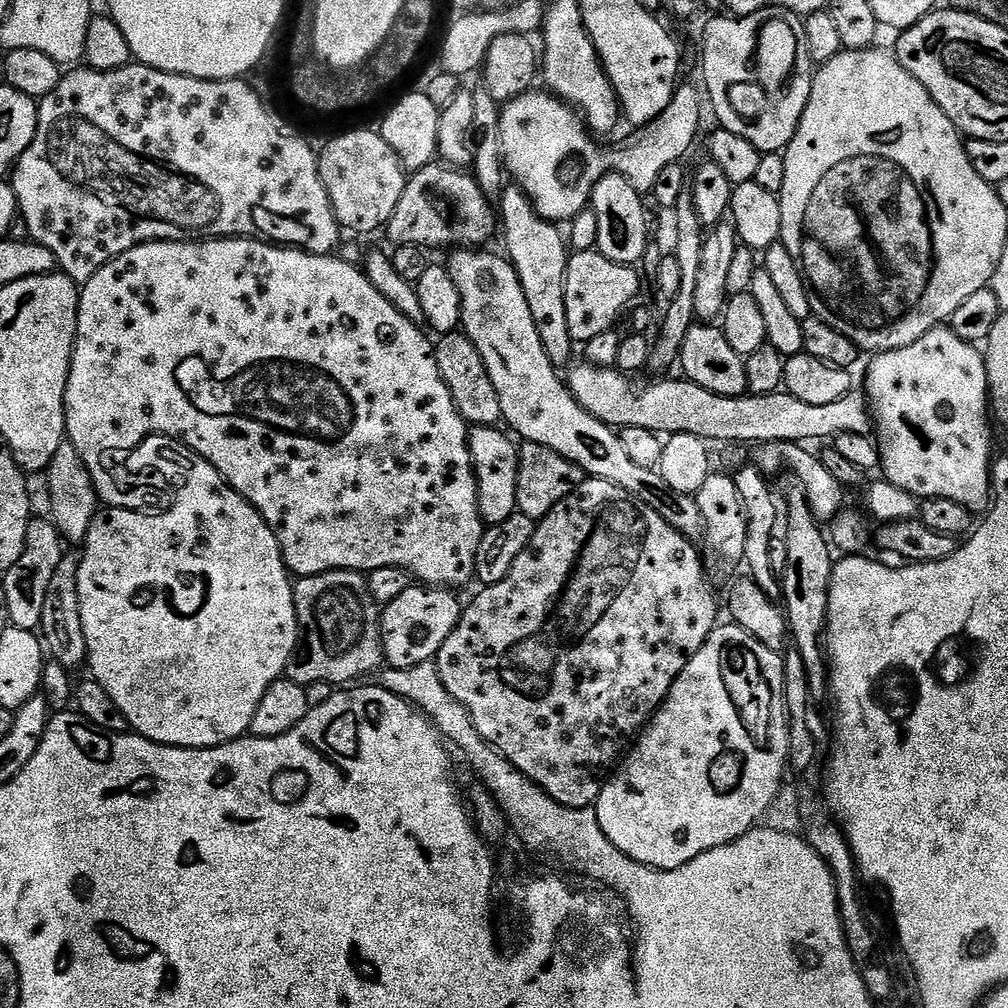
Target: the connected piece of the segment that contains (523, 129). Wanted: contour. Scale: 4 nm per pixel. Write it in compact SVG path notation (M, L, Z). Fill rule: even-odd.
M533 90L530 92L523 92L518 98L508 101L507 104L503 105L500 114L500 144L504 148L504 166L509 177L512 176L514 179L515 187L521 188L528 195L528 200L534 206L534 210L544 220L551 220L553 222L570 222L582 211L582 209L589 207L592 199L592 191L594 186L600 181L607 172L613 171L617 167L616 160L608 152L603 152L598 145L595 144L593 133L589 132L580 113L570 104L565 104L563 100L559 100L557 96L552 95L547 90Z

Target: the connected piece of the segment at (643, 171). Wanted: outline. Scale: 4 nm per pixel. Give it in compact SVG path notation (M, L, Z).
M681 83L675 94L672 95L670 106L666 106L666 110L662 110L662 114L658 114L658 118L654 118L649 124L632 130L632 133L617 146L616 160L620 164L628 164L626 175L630 186L634 186L634 190L638 190L641 194L651 193L659 172L666 170L666 166L681 163L685 159L683 156L691 150L692 143L695 142L696 135L700 132L700 100L702 104L702 92L697 85L696 88L692 84Z

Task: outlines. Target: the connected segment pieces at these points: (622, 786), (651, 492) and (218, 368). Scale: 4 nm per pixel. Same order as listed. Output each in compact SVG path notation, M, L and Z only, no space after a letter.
M731 622L721 623L706 638L702 650L690 658L686 670L678 674L674 686L668 691L668 696L661 702L660 707L652 715L651 720L644 725L642 731L635 737L634 743L627 749L626 755L619 761L616 773L605 779L600 796L596 799L594 811L596 821L622 854L634 858L634 862L642 862L658 872L674 870L678 866L686 866L698 854L706 854L718 846L726 846L738 838L742 838L747 832L761 823L760 820L772 808L780 787L784 784L784 771L790 768L790 730L788 729L788 707L784 697L784 662L781 653L770 650L758 642L758 638L751 636L746 630L742 630L737 624Z
M461 248L453 251L452 257L446 260L446 267L450 278L454 278L454 286L458 286L458 294L462 294L462 318L460 319L462 331L465 336L472 339L474 346L478 346L478 354L482 354L486 362L490 382L494 382L494 390L498 390L503 423L521 441L538 446L550 446L550 450L562 454L562 458L574 462L574 466L582 469L585 477L605 480L626 490L626 494L650 506L650 510L654 510L658 518L665 520L686 539L693 542L703 541L704 523L695 495L687 496L674 490L674 486L668 485L666 478L662 478L657 469L637 466L626 455L619 431L613 425L594 418L594 414L590 414L573 398L567 383L556 373L559 372L557 365L550 362L546 354L546 346L542 346L542 338L538 338L538 326L534 326L534 318L530 315L530 306L526 302L526 293L522 290L522 282L518 282L516 267L503 255L495 256L492 252L484 251L488 250Z
M259 238L151 240L114 257L80 288L76 345L64 403L67 443L74 446L84 464L92 464L89 472L96 472L92 480L100 480L97 497L111 506L112 480L108 480L108 472L100 468L100 452L104 452L104 448L132 448L144 432L156 432L156 428L160 428L160 432L172 432L173 442L182 442L185 449L212 456L212 465L224 475L226 483L255 506L278 538L289 573L300 578L337 570L367 574L382 566L398 566L421 585L460 590L476 575L478 542L482 542L486 527L478 510L476 472L472 469L472 455L468 449L470 425L454 406L454 398L438 370L433 341L424 337L425 329L398 314L398 310L370 286L357 265L355 268L350 261L338 257L277 246Z

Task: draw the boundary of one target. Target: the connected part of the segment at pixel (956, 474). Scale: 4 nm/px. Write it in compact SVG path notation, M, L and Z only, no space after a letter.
M941 326L922 334L922 338L918 338L918 342L910 342L910 346L875 353L869 360L872 361L868 364L868 377L865 378L862 388L867 395L868 406L874 421L874 439L876 447L880 450L879 467L884 468L883 479L917 498L950 498L950 502L958 502L967 508L979 510L982 507L983 509L990 500L990 457L993 452L991 446L988 445L990 401L988 399L988 375L981 349L975 344L968 344L962 338L958 338L958 334L954 334L951 327Z

